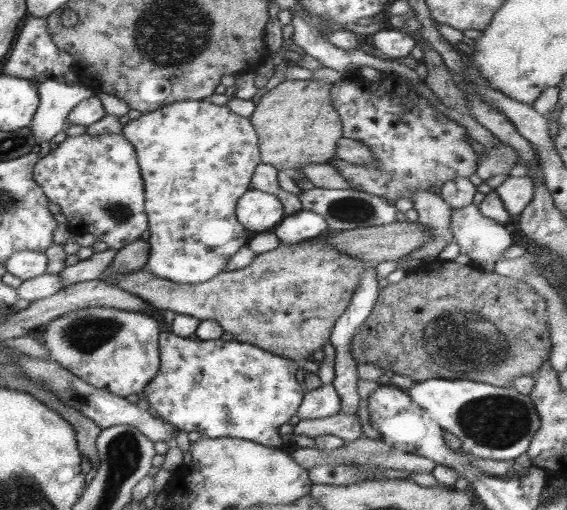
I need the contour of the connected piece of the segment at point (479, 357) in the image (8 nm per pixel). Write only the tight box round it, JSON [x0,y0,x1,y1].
[350,259,551,388]

